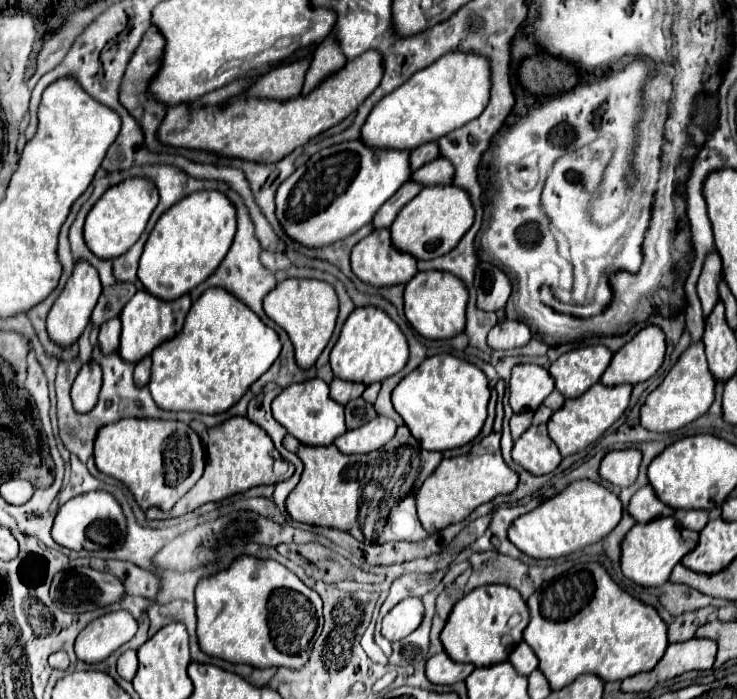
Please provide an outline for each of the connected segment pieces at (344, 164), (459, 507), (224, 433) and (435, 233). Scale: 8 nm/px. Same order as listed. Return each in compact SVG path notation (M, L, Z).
M361 140L333 144L301 164L277 188L277 218L283 230L309 248L343 240L369 224L377 210L411 178L409 150L371 148Z
M501 416L495 420L493 432L485 436L479 444L475 444L469 454L443 460L439 468L423 482L415 500L417 500L417 516L425 532L433 534L437 530L443 530L449 524L461 522L477 506L491 502L499 494L511 494L515 490L519 478L517 472L511 470L501 458L499 438L501 438Z
M233 416L233 418L225 420L223 424L209 428L207 462L205 462L205 474L201 476L201 480L169 512L163 512L161 508L149 508L147 518L149 520L155 520L155 518L163 520L163 518L181 516L185 512L199 508L205 502L217 502L217 500L223 500L225 496L245 492L253 486L277 484L277 482L289 478L293 472L293 466L283 476L277 476L273 472L273 462L275 462L273 452L275 452L275 446L273 446L273 440L269 438L269 434L245 416Z
M455 184L427 186L397 214L395 222L391 224L393 244L397 244L397 248L405 248L405 252L413 252L413 256L419 260L431 260L451 252L473 226L473 220L475 208L463 188Z

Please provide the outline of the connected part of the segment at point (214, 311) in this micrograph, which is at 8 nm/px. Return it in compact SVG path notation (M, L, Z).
M209 288L205 290L191 306L183 330L171 338L161 342L151 352L151 380L149 390L153 400L163 410L185 410L185 412L201 412L201 414L219 414L229 410L239 398L249 390L249 386L269 370L269 366L277 360L281 352L281 340L277 332L261 322L253 310L247 308L237 296L225 292L225 288Z

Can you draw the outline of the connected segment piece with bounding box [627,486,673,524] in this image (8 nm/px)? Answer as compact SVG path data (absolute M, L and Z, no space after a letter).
M651 486L641 488L637 494L633 494L627 512L635 518L635 522L639 524L647 524L655 518L663 518L663 516L673 516L673 508L665 506L653 492Z

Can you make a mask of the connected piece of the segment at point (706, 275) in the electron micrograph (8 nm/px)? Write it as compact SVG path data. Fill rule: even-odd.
M713 252L709 256L709 260L705 260L705 268L699 276L697 282L697 292L699 292L699 300L703 304L703 316L707 318L715 304L719 302L719 282L721 282L721 256L717 252Z

